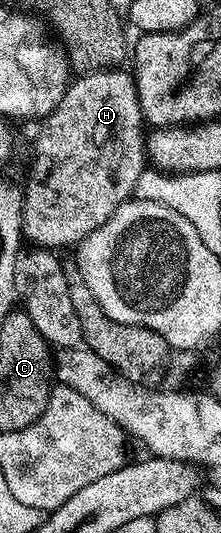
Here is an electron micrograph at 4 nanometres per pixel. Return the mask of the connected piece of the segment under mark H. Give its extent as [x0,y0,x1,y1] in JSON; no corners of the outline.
[21,69,148,249]

